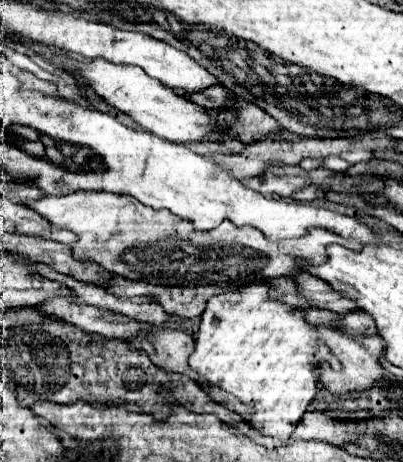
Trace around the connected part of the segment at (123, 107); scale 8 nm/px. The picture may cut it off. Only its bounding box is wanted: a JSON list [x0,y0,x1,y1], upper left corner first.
[78,60,230,144]

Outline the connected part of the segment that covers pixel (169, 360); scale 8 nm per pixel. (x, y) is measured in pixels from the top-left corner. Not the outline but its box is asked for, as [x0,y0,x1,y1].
[132,326,202,384]

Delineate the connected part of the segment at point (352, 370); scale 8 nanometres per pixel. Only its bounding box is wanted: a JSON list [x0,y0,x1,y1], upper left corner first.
[316,326,386,398]

